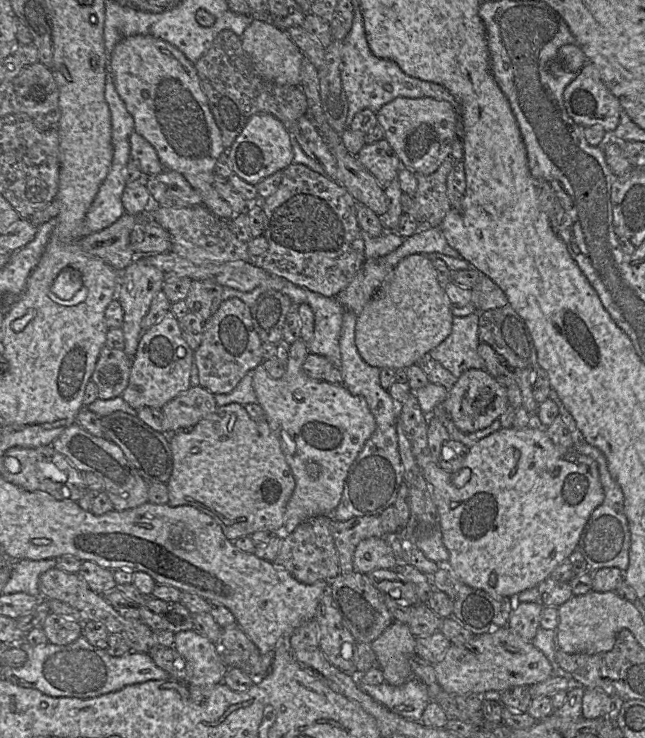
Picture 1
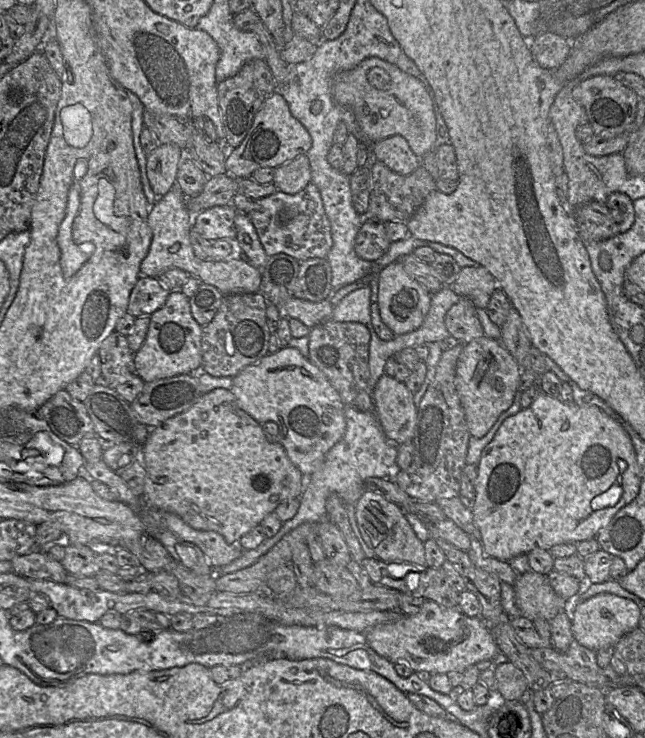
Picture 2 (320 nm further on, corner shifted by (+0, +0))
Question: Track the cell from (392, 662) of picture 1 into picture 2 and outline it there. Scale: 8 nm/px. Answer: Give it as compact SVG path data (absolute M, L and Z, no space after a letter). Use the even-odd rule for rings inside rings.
M426 599L421 610L399 620L374 626L366 632L371 648L394 663L407 663L415 672L430 674L460 671L480 661L494 660L500 652L481 617L469 617L458 608L440 606Z

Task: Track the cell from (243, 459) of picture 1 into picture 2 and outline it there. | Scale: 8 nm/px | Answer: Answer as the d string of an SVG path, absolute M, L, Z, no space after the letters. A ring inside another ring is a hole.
M217 388L203 394L188 410L151 429L148 440L144 445L143 458L146 460L148 468L145 490L147 505L163 512L171 512L178 515L185 523L196 530L217 532L229 544L238 544L242 536L259 525L268 514L274 512L282 501L300 498L306 486L306 477L291 462L283 445L269 441L261 425L238 406L233 392L223 388Z

